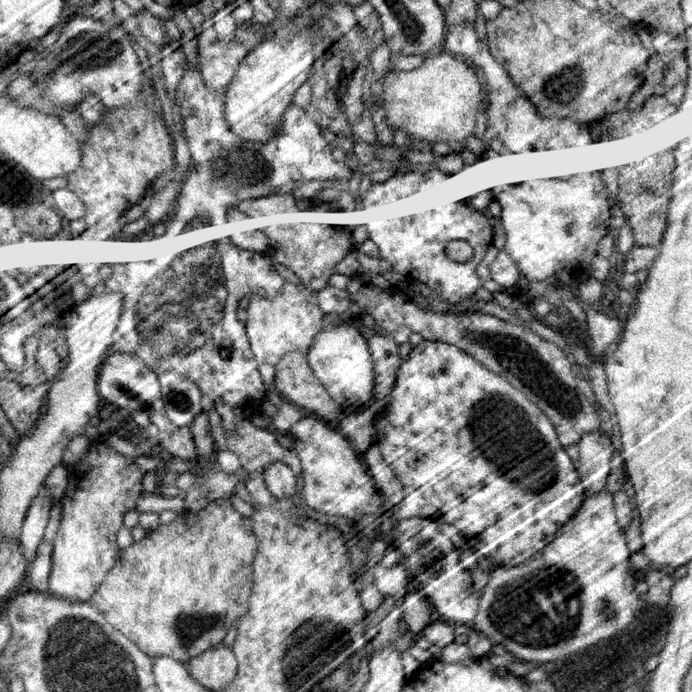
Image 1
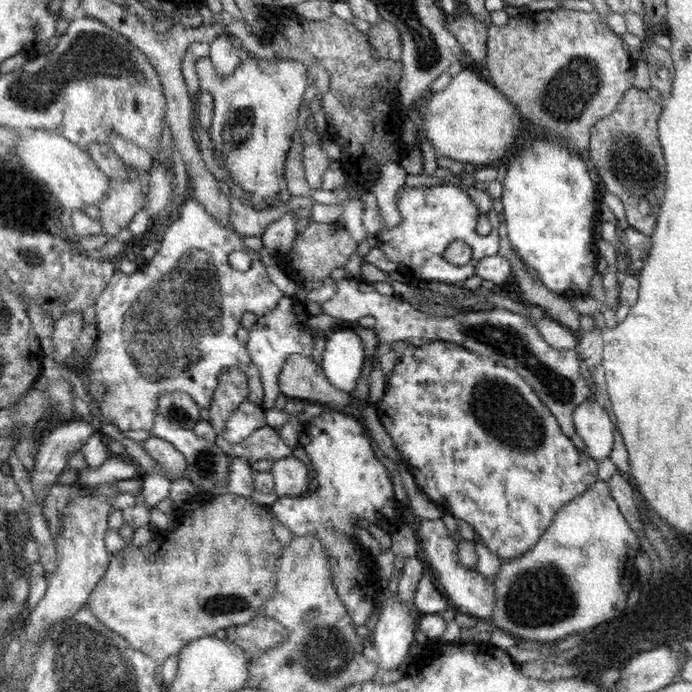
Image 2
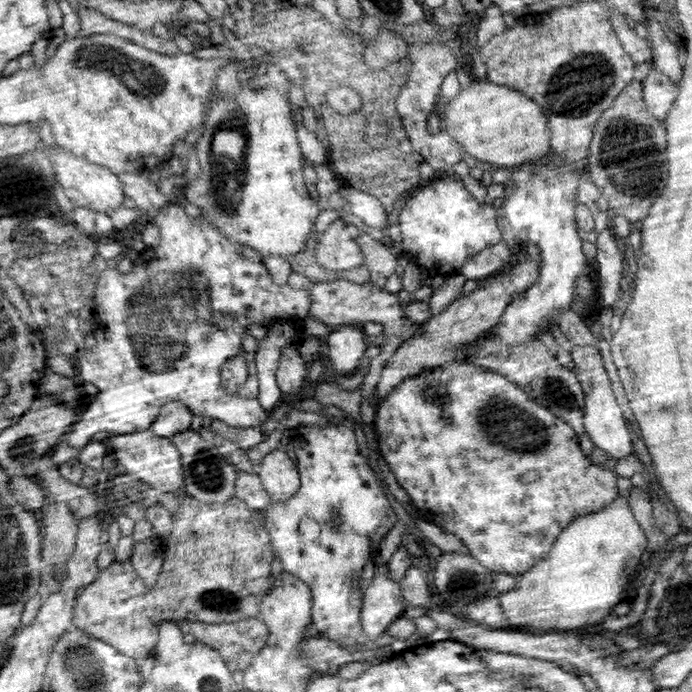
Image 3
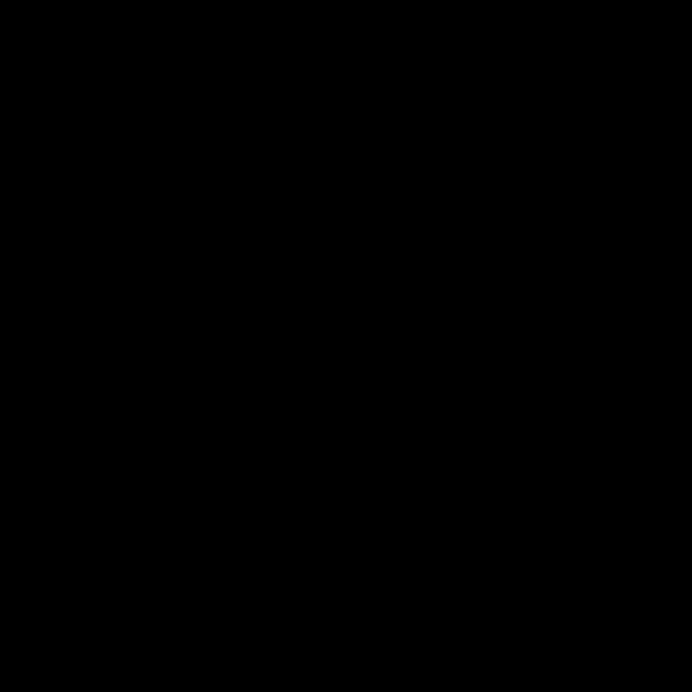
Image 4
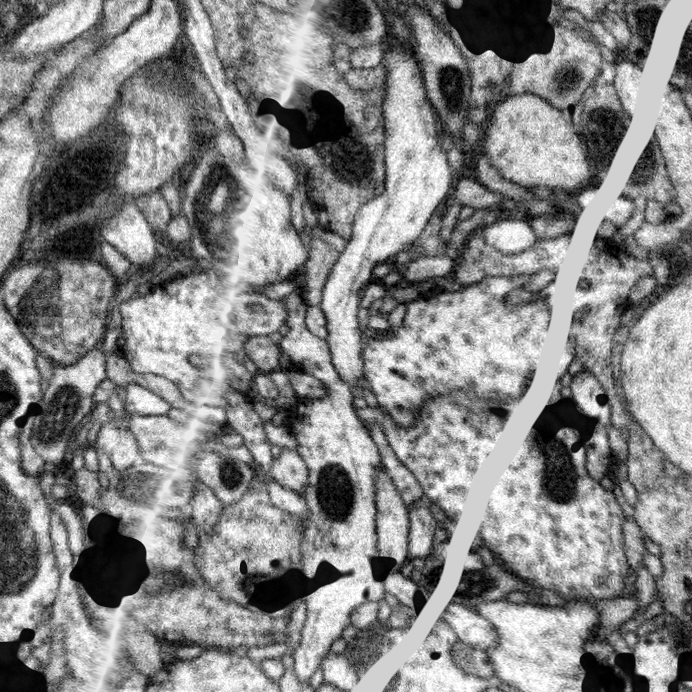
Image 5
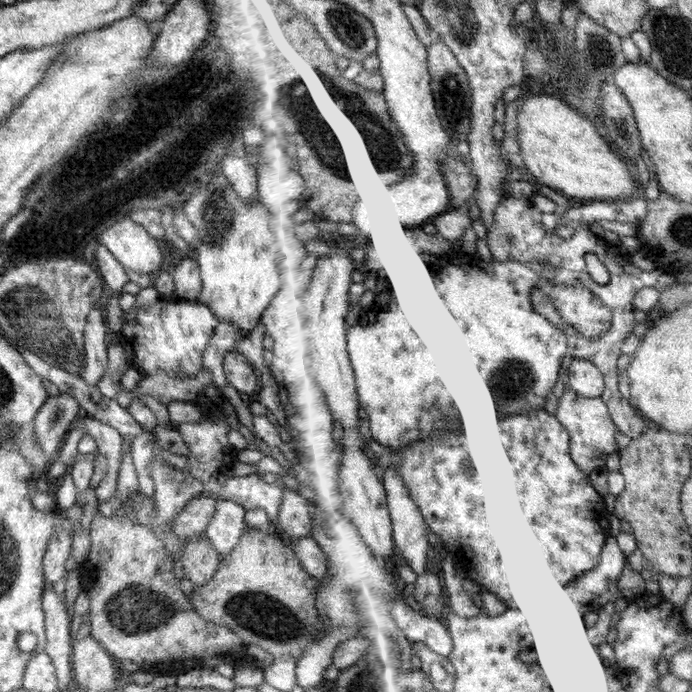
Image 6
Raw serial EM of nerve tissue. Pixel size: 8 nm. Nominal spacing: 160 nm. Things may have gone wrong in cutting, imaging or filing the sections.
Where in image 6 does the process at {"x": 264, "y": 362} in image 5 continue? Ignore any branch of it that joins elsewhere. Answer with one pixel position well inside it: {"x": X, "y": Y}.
{"x": 238, "y": 373}

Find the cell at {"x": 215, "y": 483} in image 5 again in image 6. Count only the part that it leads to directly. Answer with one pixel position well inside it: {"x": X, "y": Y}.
{"x": 227, "y": 527}

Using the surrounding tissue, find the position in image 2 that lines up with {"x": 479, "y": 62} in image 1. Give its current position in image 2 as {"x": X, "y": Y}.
{"x": 488, "y": 75}

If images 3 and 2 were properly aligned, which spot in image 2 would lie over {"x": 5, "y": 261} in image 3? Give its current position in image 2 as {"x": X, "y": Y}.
{"x": 13, "y": 280}

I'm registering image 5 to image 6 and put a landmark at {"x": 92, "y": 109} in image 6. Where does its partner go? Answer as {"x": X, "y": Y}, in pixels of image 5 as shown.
{"x": 99, "y": 88}

